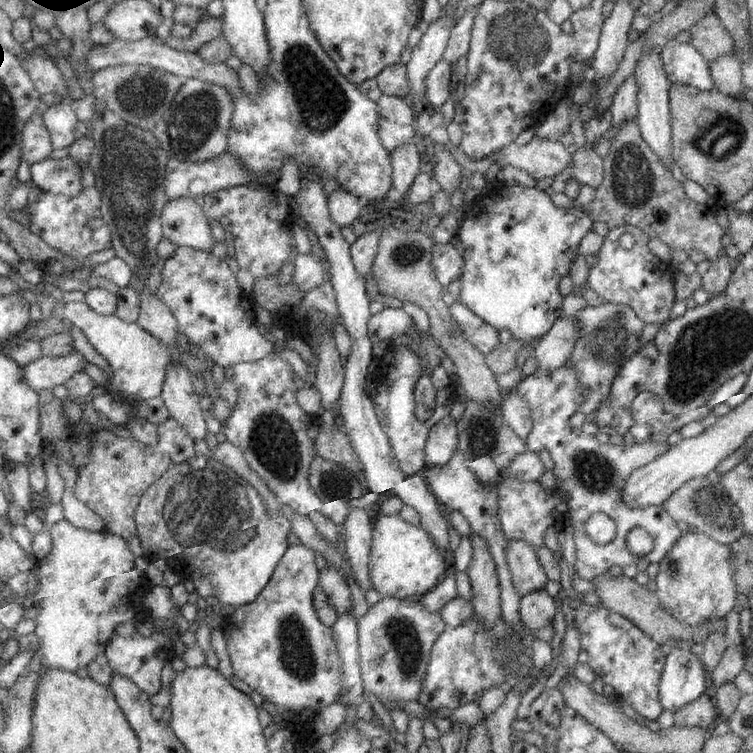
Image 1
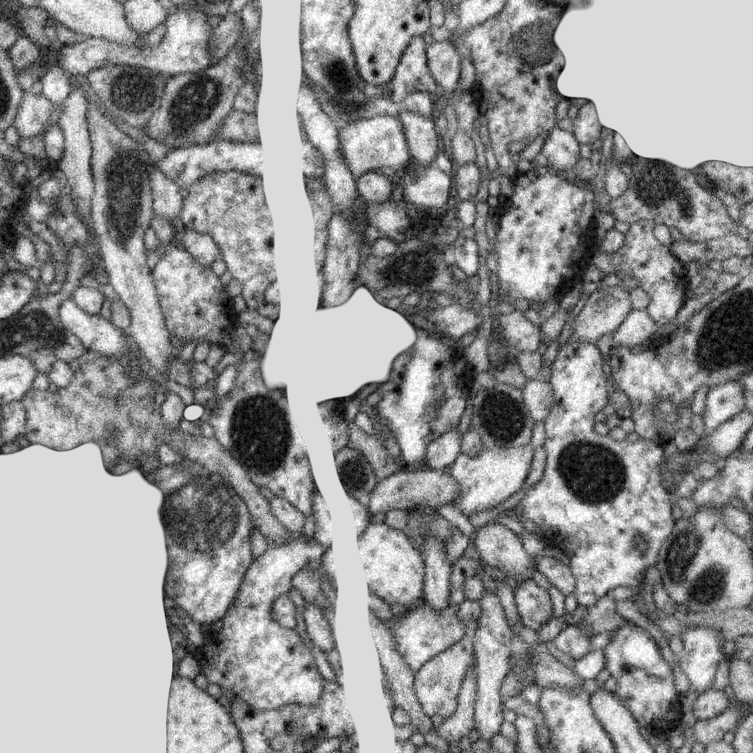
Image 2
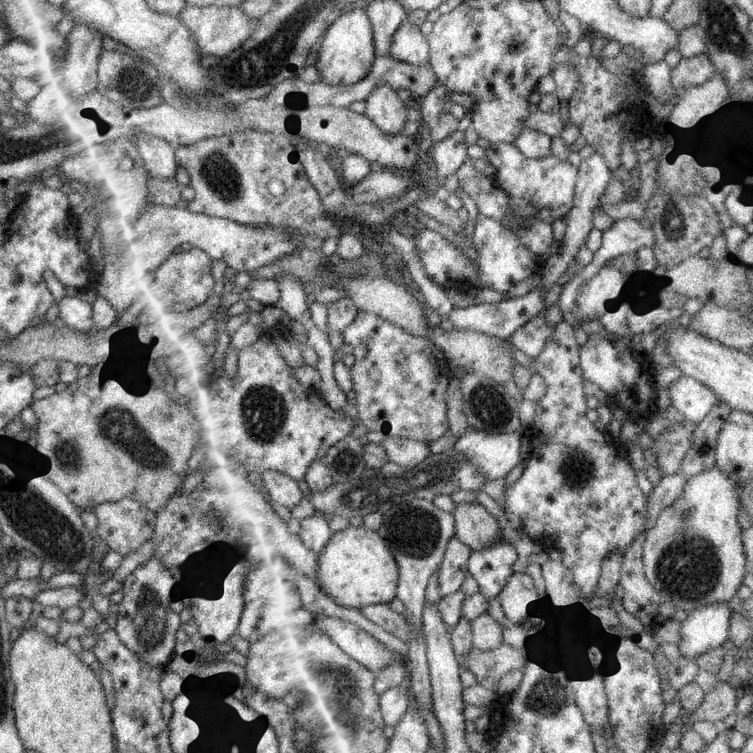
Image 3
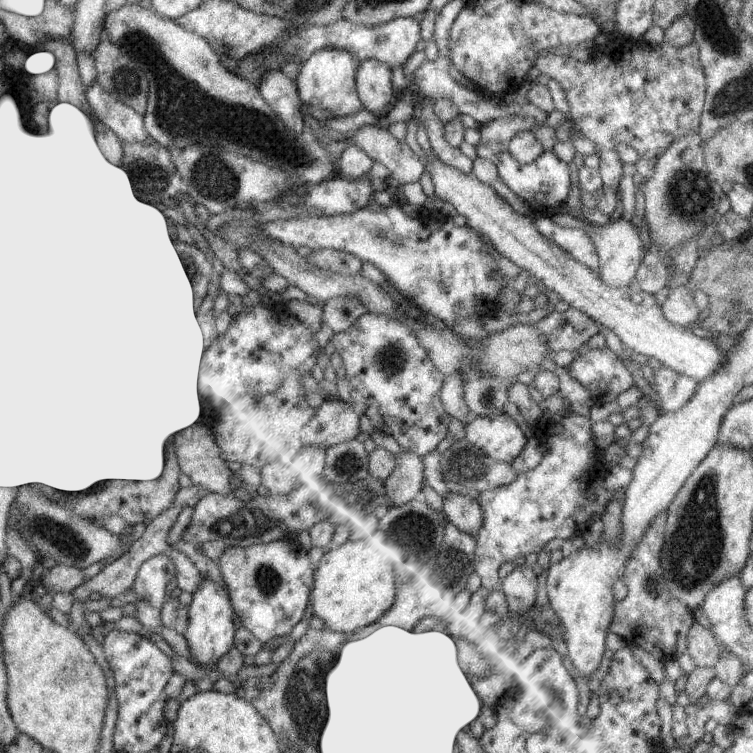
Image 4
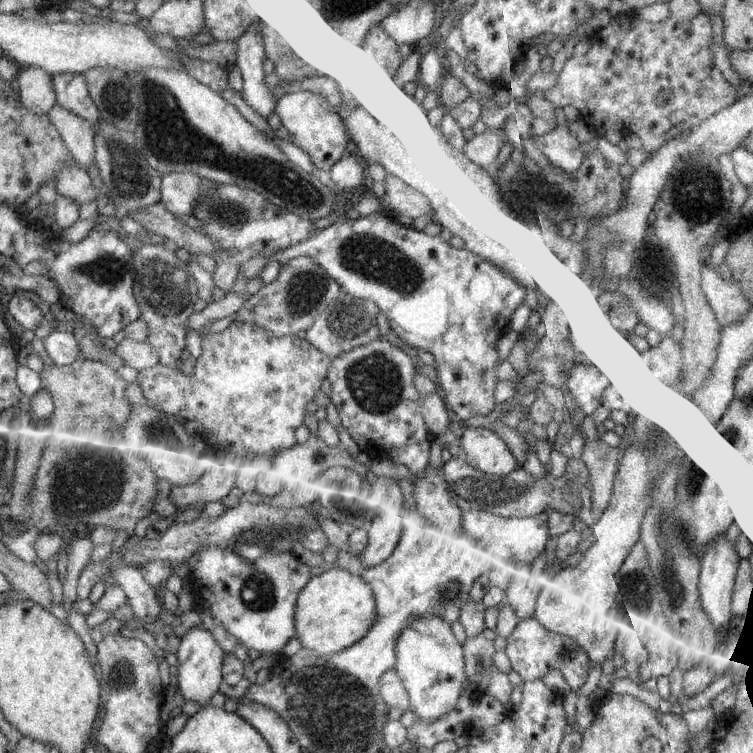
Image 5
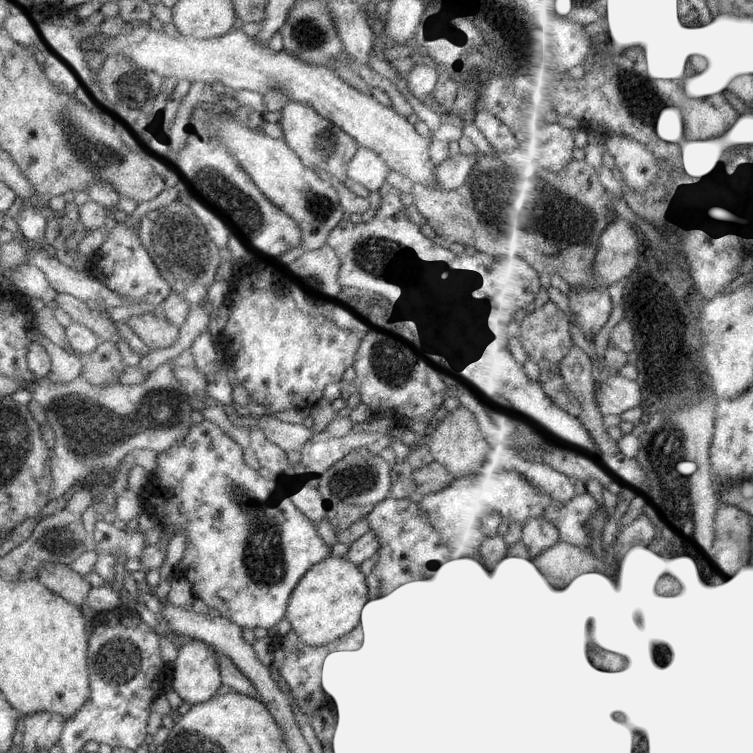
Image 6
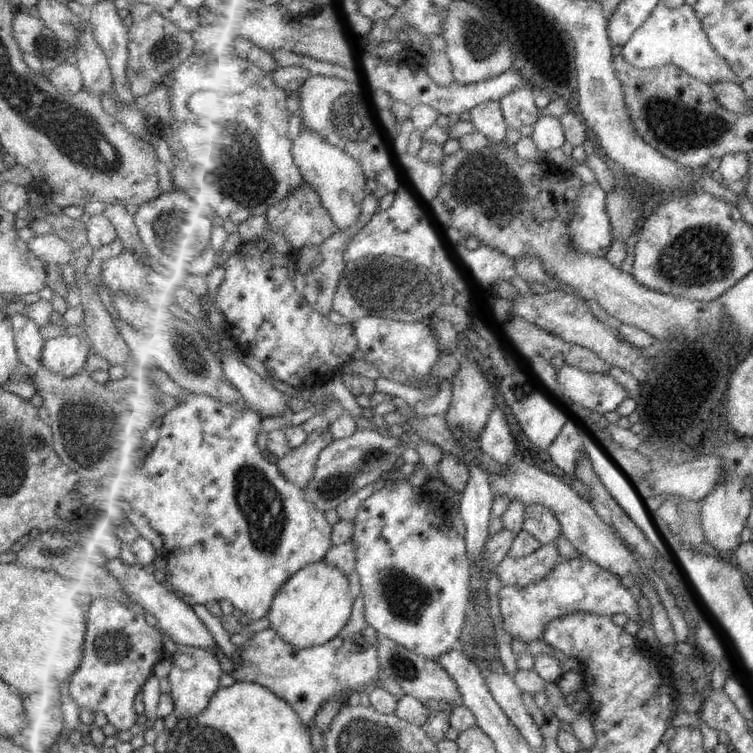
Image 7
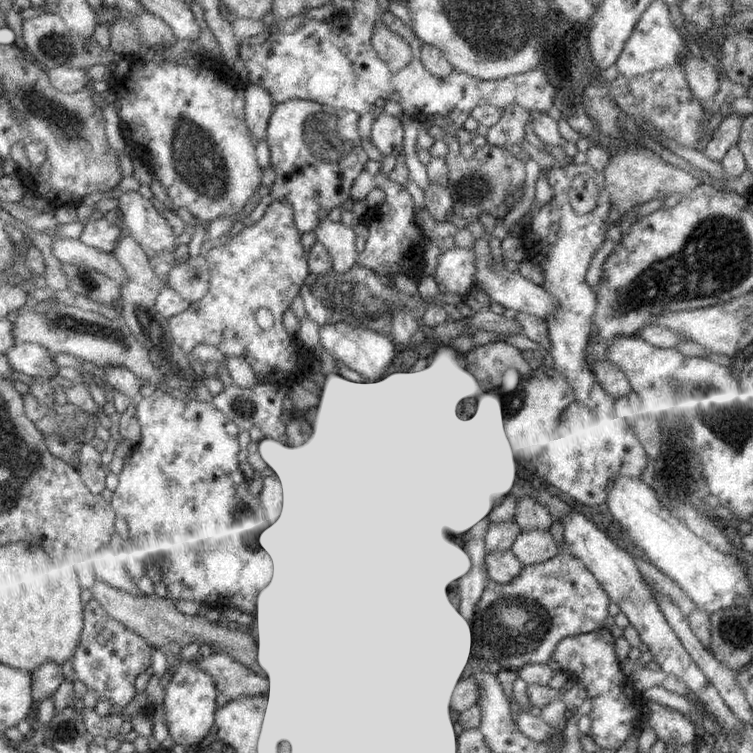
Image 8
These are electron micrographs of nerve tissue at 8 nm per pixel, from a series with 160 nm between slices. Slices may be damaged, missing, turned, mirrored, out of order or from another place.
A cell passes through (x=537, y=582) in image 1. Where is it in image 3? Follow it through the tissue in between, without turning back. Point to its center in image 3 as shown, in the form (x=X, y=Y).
(x=474, y=527)

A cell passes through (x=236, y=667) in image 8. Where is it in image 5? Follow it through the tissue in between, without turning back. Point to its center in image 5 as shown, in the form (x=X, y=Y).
(x=333, y=703)

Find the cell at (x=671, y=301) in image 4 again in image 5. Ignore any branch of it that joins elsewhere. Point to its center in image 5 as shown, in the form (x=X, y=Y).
(x=729, y=306)

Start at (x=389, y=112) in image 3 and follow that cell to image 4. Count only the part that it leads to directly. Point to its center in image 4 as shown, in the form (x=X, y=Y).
(x=373, y=81)

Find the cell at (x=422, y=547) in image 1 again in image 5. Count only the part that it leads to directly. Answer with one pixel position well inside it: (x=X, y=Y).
(x=335, y=611)

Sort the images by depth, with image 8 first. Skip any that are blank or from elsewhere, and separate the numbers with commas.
8, 7, 6, 5, 4, 3, 2, 1

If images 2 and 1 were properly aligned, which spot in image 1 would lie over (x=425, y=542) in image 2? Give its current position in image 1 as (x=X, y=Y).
(x=426, y=541)

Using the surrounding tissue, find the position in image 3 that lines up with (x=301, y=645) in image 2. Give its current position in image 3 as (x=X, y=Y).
(x=318, y=636)

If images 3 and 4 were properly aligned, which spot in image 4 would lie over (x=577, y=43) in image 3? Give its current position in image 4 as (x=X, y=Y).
(x=576, y=45)

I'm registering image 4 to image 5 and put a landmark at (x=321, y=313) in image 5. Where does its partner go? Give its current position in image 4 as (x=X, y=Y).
(x=333, y=291)

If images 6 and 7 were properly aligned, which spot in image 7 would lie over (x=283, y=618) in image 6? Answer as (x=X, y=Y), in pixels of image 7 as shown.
(x=285, y=611)

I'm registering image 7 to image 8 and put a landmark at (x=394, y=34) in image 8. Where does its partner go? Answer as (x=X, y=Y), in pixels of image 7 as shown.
(x=386, y=36)

